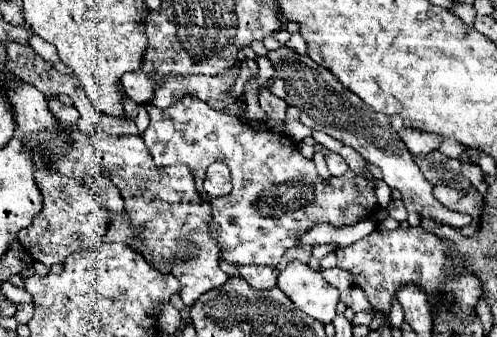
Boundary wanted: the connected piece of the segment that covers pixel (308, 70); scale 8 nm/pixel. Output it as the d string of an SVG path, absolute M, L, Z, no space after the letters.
M287 46L269 50L267 58L275 68L275 76L285 82L287 102L313 120L309 122L313 130L325 132L341 140L343 144L355 148L367 162L381 168L383 182L387 182L391 188L397 188L403 196L401 200L405 202L407 208L409 226L419 226L423 218L429 218L435 222L449 224L453 228L463 228L473 220L467 214L447 210L441 202L433 198L433 184L429 184L421 174L421 170L415 166L411 152L391 128L389 118L385 114L375 112L371 106L365 106L361 98L357 98L357 94L353 94L351 90L345 90L337 80L337 76L331 74L331 70L325 70L325 66L317 66L317 62L313 62L307 54L297 54L293 48Z

